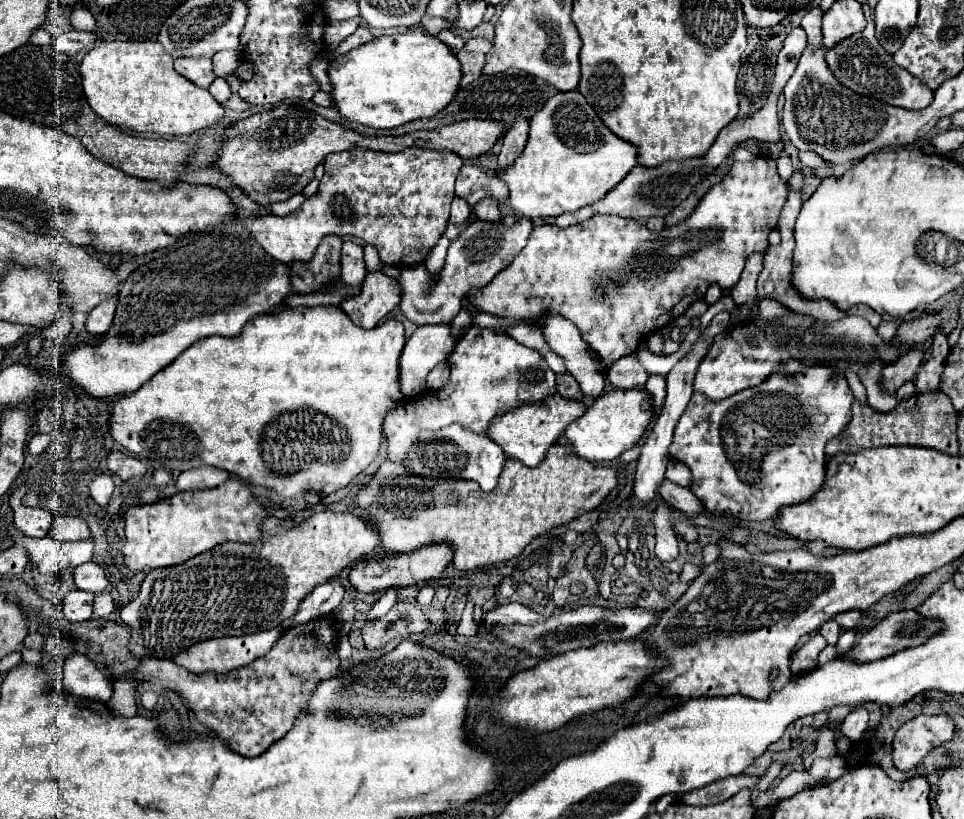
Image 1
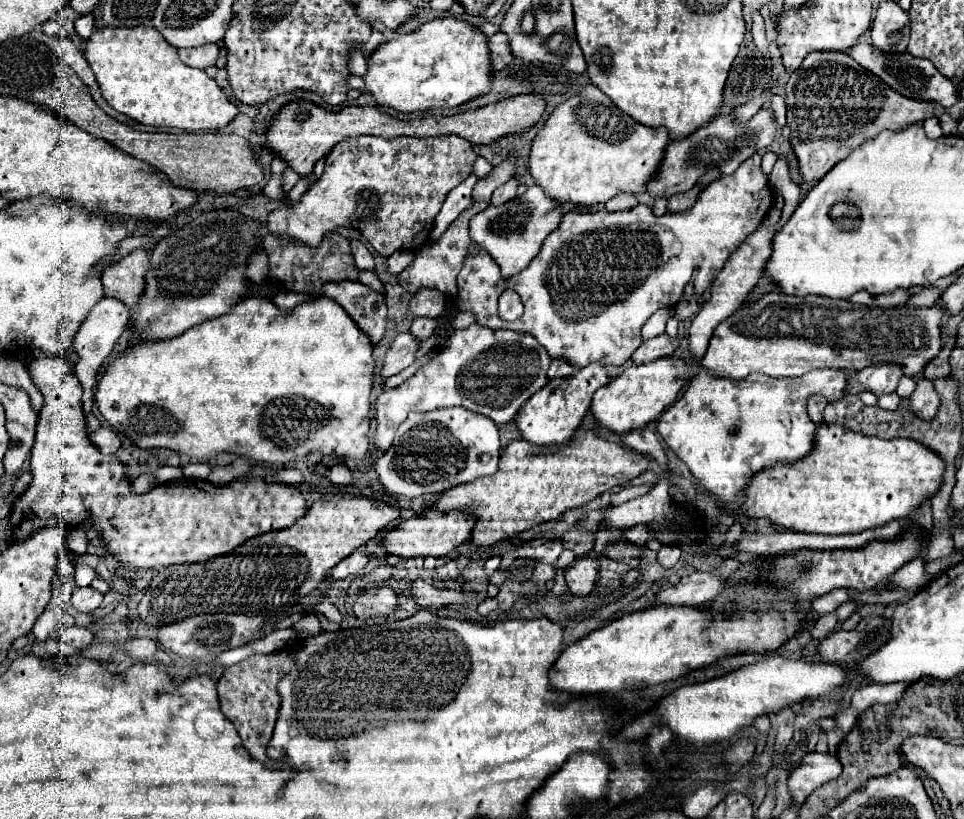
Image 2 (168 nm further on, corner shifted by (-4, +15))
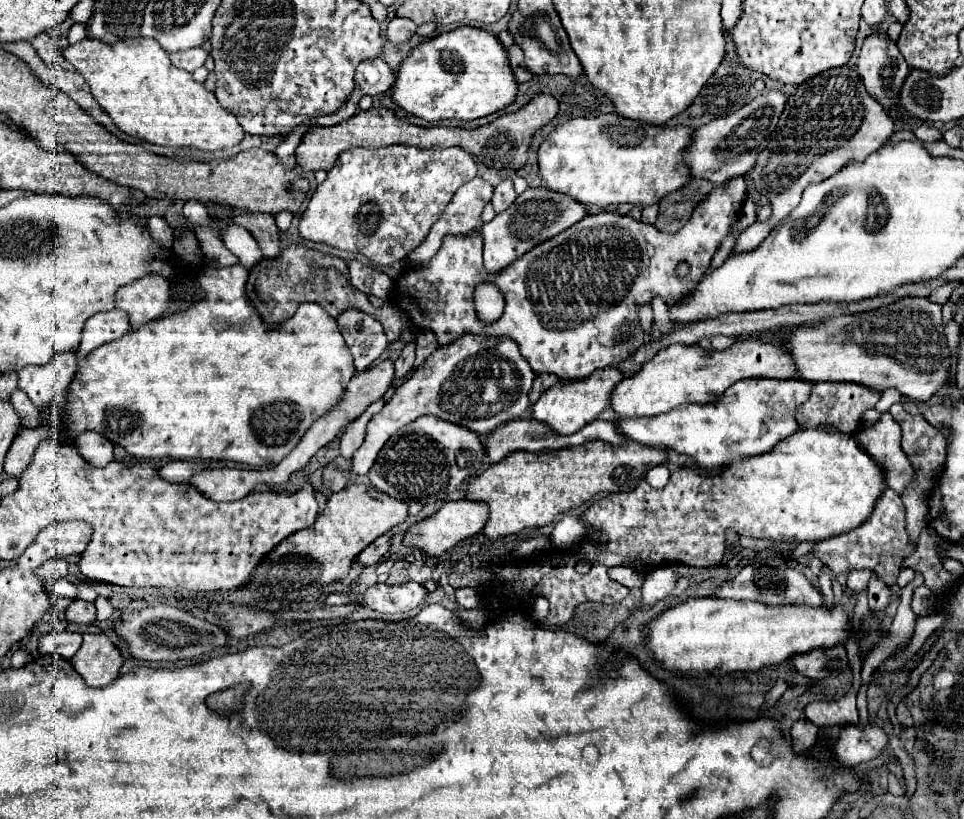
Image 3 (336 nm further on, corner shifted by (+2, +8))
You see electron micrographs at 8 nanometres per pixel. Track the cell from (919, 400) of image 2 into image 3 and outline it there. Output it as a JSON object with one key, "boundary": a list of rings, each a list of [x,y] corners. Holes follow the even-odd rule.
{"boundary":[[[901,402],[894,404],[890,410],[891,417],[901,425],[901,431],[903,431],[903,439],[901,439],[901,447],[905,451],[905,455],[909,457],[909,463],[915,471],[915,479],[905,487],[901,499],[915,499],[919,495],[925,495],[927,489],[931,489],[943,469],[943,461],[945,461],[945,453],[947,453],[947,439],[945,435],[931,427],[921,415],[911,415],[904,410]]]}

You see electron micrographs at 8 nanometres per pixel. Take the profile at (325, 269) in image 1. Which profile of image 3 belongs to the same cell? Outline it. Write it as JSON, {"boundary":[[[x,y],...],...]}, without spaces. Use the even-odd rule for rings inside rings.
{"boundary":[[[289,245],[281,251],[279,257],[259,261],[249,271],[249,281],[245,285],[245,293],[247,293],[249,303],[255,307],[255,311],[259,311],[261,319],[267,325],[279,325],[279,323],[291,319],[295,315],[297,307],[305,301],[321,305],[333,319],[337,319],[347,309],[359,309],[367,315],[373,315],[383,325],[389,341],[397,341],[403,325],[409,323],[409,319],[403,315],[403,311],[399,311],[391,303],[385,303],[383,309],[375,309],[369,303],[367,295],[363,295],[361,291],[355,291],[355,287],[351,287],[351,283],[347,279],[347,263],[345,261],[331,257],[331,255],[323,255],[313,249],[307,249],[303,245]]]}

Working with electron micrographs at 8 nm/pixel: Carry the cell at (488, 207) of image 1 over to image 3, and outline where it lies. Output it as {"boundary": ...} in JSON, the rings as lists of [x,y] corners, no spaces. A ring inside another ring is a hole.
{"boundary":[[[507,179],[507,181],[501,181],[501,183],[495,187],[495,193],[493,193],[491,203],[493,203],[495,211],[499,213],[499,211],[505,211],[515,199],[517,199],[517,193],[515,193],[515,189],[513,189],[513,181]]]}

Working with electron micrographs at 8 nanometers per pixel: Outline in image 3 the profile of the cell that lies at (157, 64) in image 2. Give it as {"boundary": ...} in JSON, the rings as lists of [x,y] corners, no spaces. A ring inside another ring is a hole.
{"boundary":[[[135,37],[129,41],[119,41],[115,45],[99,43],[95,39],[83,39],[81,43],[67,45],[63,49],[63,57],[75,67],[75,71],[83,75],[83,79],[91,87],[93,97],[105,109],[105,113],[111,117],[117,129],[135,139],[143,139],[147,143],[155,143],[163,147],[219,151],[219,149],[227,149],[241,143],[245,137],[245,131],[235,119],[235,115],[223,109],[211,91],[207,91],[201,83],[193,81],[191,73],[171,67],[169,55],[155,39]]]}

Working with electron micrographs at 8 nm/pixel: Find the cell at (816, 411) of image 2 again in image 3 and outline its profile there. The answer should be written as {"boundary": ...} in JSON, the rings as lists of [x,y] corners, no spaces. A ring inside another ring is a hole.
{"boundary":[[[831,381],[813,383],[809,399],[795,407],[795,419],[797,419],[799,429],[831,425],[831,427],[839,429],[841,433],[853,435],[853,433],[857,433],[861,429],[863,411],[873,409],[875,403],[879,401],[879,397],[881,397],[881,393],[869,391],[867,387],[857,385],[857,383],[845,383],[845,381],[841,381],[841,383],[831,383]]]}

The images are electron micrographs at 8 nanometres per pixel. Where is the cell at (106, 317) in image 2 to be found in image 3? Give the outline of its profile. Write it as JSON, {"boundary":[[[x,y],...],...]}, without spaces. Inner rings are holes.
{"boundary":[[[113,309],[113,311],[93,315],[91,319],[87,319],[87,323],[83,327],[83,339],[79,343],[77,363],[87,353],[91,353],[95,347],[111,343],[111,341],[123,337],[129,329],[131,329],[129,315],[125,311],[121,311],[121,309]]]}

